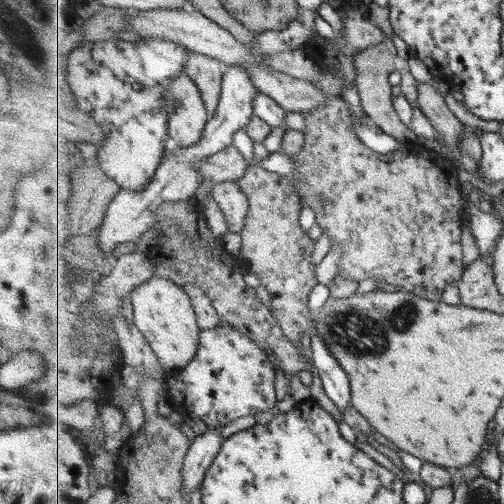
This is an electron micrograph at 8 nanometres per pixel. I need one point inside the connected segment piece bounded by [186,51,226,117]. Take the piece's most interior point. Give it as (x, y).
(208, 72)

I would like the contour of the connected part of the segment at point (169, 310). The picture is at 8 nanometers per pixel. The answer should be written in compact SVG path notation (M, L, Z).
M154 277L139 285L129 298L134 310L134 323L159 357L167 373L185 368L198 355L202 329L190 296L183 286L164 277Z

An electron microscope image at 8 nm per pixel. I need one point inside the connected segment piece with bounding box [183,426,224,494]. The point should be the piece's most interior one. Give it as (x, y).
(203, 450)

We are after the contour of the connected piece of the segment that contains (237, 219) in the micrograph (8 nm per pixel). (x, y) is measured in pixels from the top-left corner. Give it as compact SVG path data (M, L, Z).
M238 181L215 182L212 193L225 214L230 232L241 234L250 213L247 193L243 192Z

